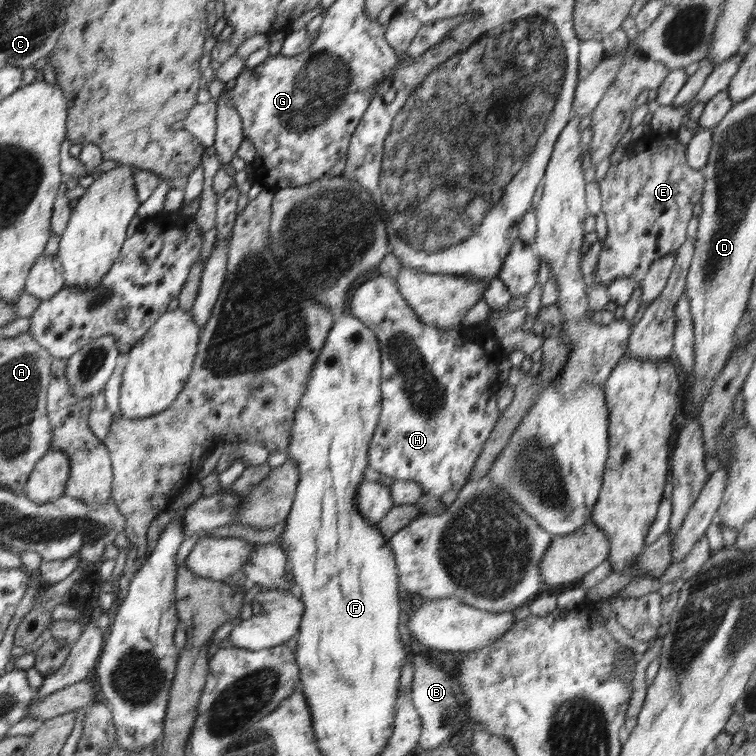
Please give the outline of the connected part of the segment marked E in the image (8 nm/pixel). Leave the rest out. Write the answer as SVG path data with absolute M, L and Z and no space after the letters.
M646 136L630 144L620 161L609 166L599 183L607 237L602 241L593 280L606 288L616 278L630 276L640 284L655 260L677 252L687 239L686 228L693 215L692 208L701 200L704 175L687 163L687 146L676 144L656 152L654 146L648 148L646 144Z

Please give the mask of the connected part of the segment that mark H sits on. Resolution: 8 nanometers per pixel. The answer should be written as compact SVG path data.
M370 276L368 280L364 280L354 294L350 295L348 300L350 309L348 312L352 316L358 317L370 330L374 331L376 338L379 340L381 352L381 378L380 378L380 391L382 391L382 410L380 410L380 418L378 418L378 426L374 430L374 436L370 440L370 448L368 448L368 466L372 470L377 470L380 474L391 476L395 480L406 480L416 482L423 486L426 496L433 496L440 499L446 492L452 490L458 492L463 488L467 482L470 471L477 461L478 455L484 448L484 443L490 437L494 425L498 422L501 412L498 410L496 393L500 389L502 382L498 379L498 366L500 360L496 362L494 354L490 356L490 360L484 360L484 348L478 340L478 336L470 330L465 330L462 324L453 326L452 328L436 328L430 324L422 324L422 320L418 320L418 316L414 314L414 310L410 308L409 304L404 300L404 297L398 290L398 286L394 279L387 278L386 276Z

